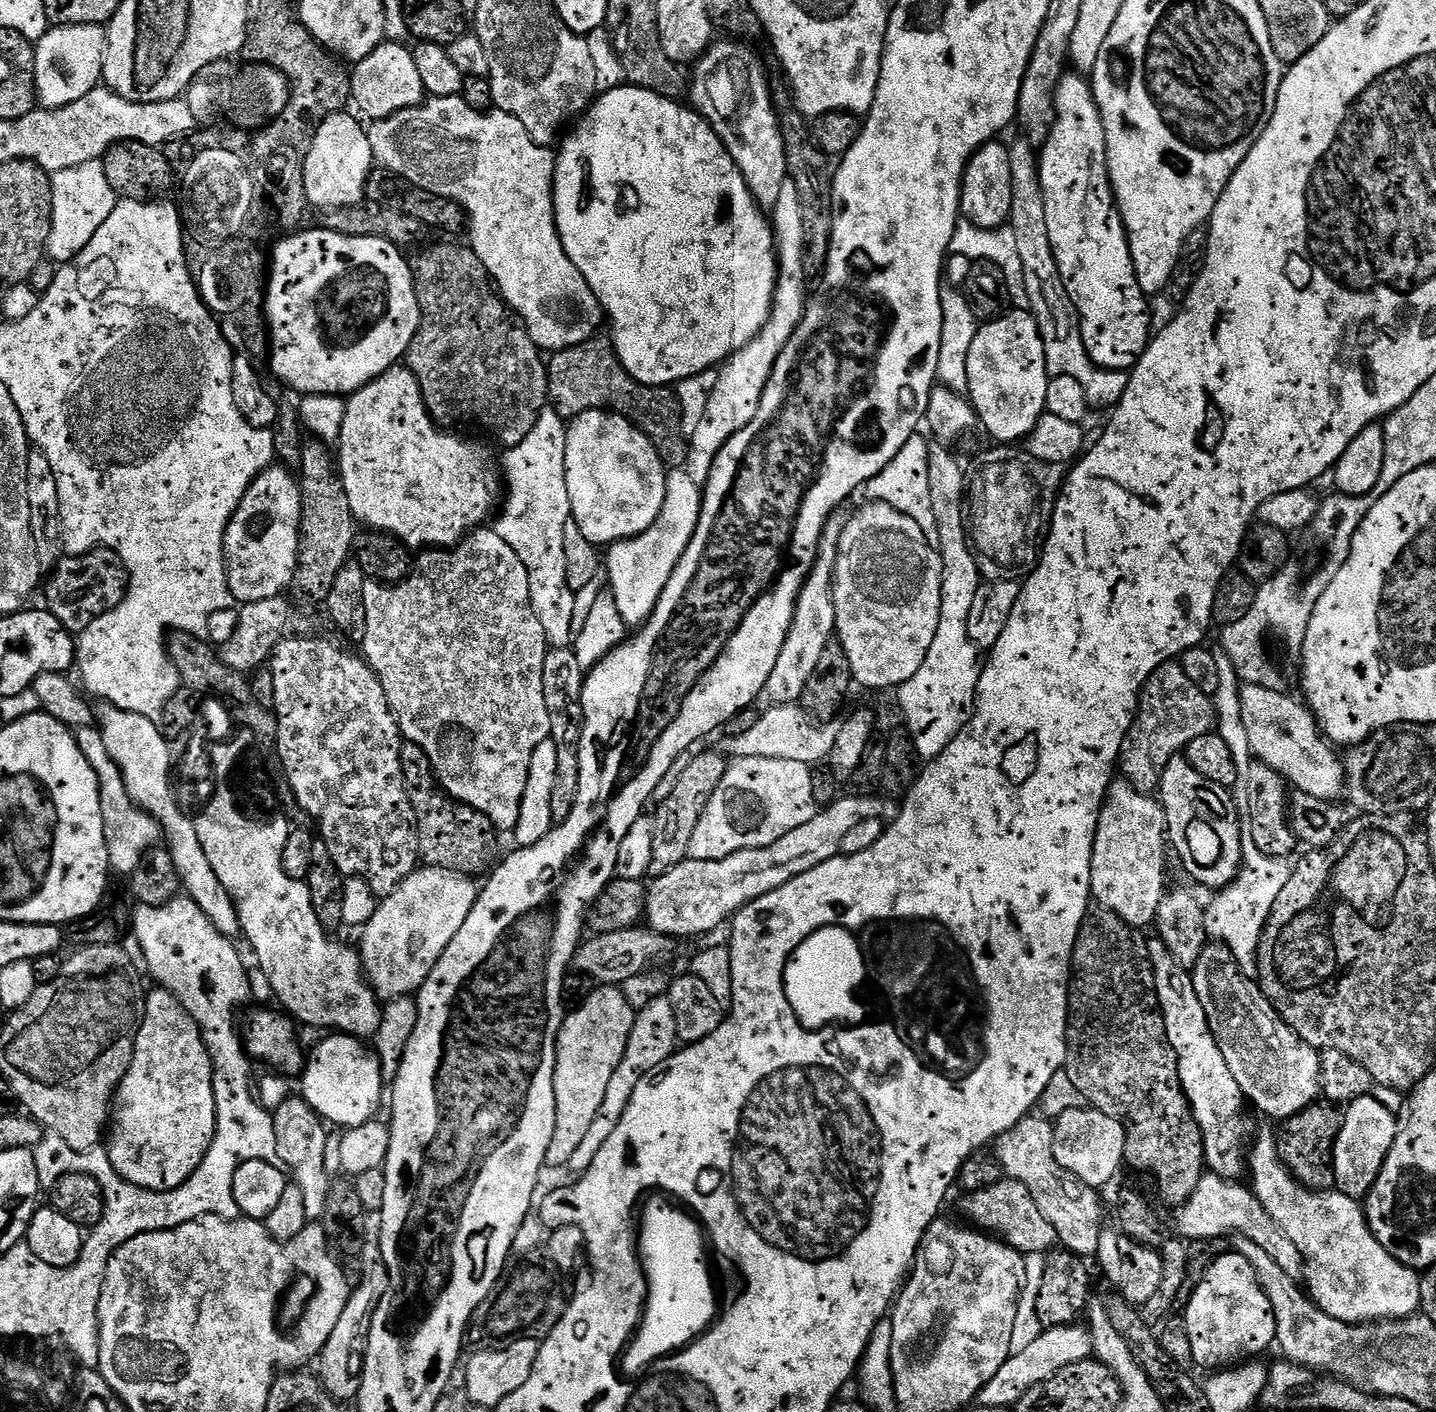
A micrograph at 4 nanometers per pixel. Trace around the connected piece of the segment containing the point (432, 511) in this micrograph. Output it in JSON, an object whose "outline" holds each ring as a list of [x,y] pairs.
{"outline":[[[397,366],[392,369],[391,372],[385,372],[383,376],[378,377],[376,380],[372,380],[365,388],[360,388],[358,391],[351,393],[347,397],[346,400],[346,411],[344,414],[344,430],[342,433],[342,440],[343,443],[352,444],[352,472],[354,475],[356,475],[356,492],[354,488],[354,507],[355,507],[355,513],[357,517],[363,523],[368,523],[367,527],[372,530],[379,530],[381,532],[389,532],[392,536],[398,536],[400,538],[400,541],[404,544],[407,544],[409,549],[416,550],[416,548],[424,549],[424,550],[447,550],[463,541],[465,537],[467,537],[469,534],[477,531],[485,523],[484,520],[487,518],[488,515],[491,514],[492,511],[495,510],[496,507],[499,509],[502,504],[502,497],[505,495],[506,492],[506,484],[505,481],[502,479],[502,464],[500,461],[500,464],[498,461],[496,461],[496,456],[494,453],[491,452],[490,449],[487,448],[484,444],[475,444],[472,440],[463,440],[460,436],[451,436],[451,431],[445,430],[443,427],[438,426],[437,421],[432,419],[432,413],[428,410],[428,403],[424,400],[424,391],[420,388],[420,382],[417,380],[416,376],[413,374],[412,371],[410,371],[407,367],[404,366]]]}

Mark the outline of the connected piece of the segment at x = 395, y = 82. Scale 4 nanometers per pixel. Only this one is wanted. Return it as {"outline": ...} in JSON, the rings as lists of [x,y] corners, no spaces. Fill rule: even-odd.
{"outline":[[[385,42],[355,65],[354,104],[368,115],[369,121],[385,120],[396,112],[423,104],[425,99],[426,89],[422,74],[418,72],[416,57],[411,47],[403,48],[400,42]]]}

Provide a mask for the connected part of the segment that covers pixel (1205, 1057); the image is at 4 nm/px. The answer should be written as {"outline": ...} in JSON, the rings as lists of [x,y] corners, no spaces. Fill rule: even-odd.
{"outline":[[[1172,958],[1157,959],[1154,964],[1156,970],[1156,993],[1160,999],[1160,1009],[1164,1011],[1164,1021],[1170,1042],[1174,1046],[1176,1056],[1180,1059],[1180,1081],[1184,1092],[1191,1102],[1192,1112],[1200,1123],[1200,1130],[1204,1133],[1204,1155],[1209,1169],[1217,1176],[1240,1178],[1246,1172],[1246,1149],[1249,1147],[1248,1135],[1252,1132],[1252,1124],[1248,1121],[1248,1112],[1244,1109],[1246,1097],[1238,1086],[1230,1066],[1222,1054],[1220,1044],[1216,1041],[1216,1033],[1212,1031],[1212,1022],[1208,1012],[1198,998],[1198,990],[1192,981],[1192,972],[1181,966]]]}

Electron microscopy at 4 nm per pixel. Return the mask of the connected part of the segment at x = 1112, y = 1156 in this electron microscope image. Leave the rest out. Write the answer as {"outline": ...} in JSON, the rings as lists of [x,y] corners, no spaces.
{"outline":[[[1075,1108],[1066,1110],[1054,1124],[1056,1129],[1056,1157],[1058,1162],[1064,1167],[1065,1173],[1069,1176],[1076,1176],[1083,1184],[1089,1184],[1091,1188],[1103,1189],[1103,1184],[1108,1184],[1116,1176],[1116,1171],[1126,1160],[1126,1149],[1128,1147],[1128,1134],[1125,1125],[1114,1116],[1108,1116],[1105,1112],[1100,1112],[1097,1108]]]}

